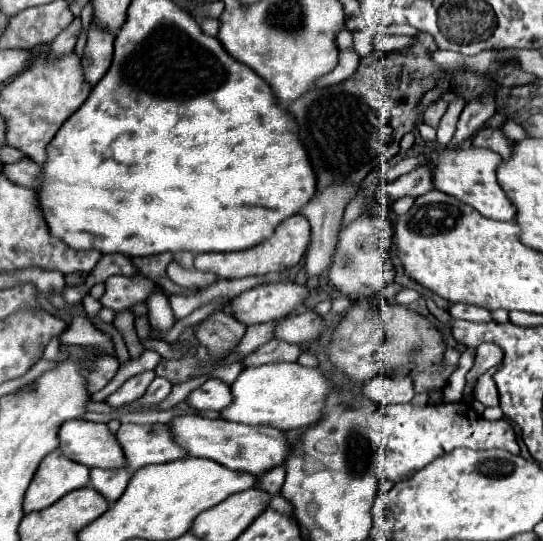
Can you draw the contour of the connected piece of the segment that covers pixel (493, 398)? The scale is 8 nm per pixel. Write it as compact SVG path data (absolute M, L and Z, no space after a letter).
M498 364L496 368L490 368L488 372L484 372L478 378L474 396L476 400L480 400L484 406L498 406L498 390L496 390L496 382L494 382L494 372L500 368L502 364Z

